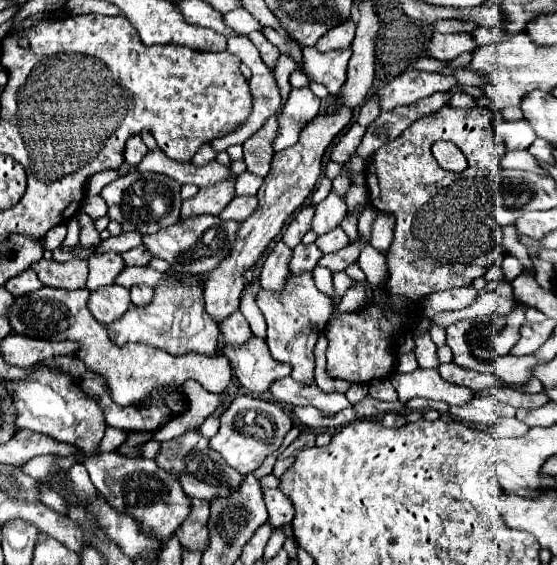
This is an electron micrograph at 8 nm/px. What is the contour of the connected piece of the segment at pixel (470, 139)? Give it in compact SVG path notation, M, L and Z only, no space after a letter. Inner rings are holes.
M443 107L435 115L421 117L415 123L411 123L395 141L383 145L371 159L367 167L367 187L365 185L351 185L347 211L353 213L359 209L359 213L365 209L367 203L371 203L377 211L391 213L395 217L395 237L391 247L387 249L387 261L385 255L371 245L365 245L359 255L359 267L367 275L367 283L371 285L383 285L387 291L395 295L407 297L411 303L419 305L423 297L427 297L433 291L445 291L453 287L465 287L471 285L475 277L485 275L485 271L493 265L493 247L501 245L503 233L501 227L493 219L493 199L497 195L495 185L481 185L481 181L489 182L497 177L501 171L501 157L503 147L495 145L495 127L491 123L493 111L491 109L453 109ZM437 139L451 139L467 157L469 167L463 173L451 173L439 167L435 157L431 155L431 145Z

